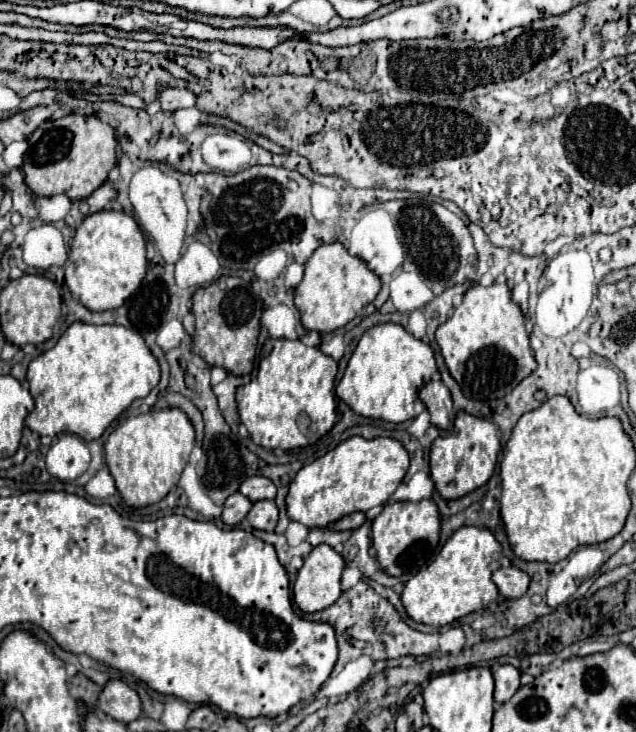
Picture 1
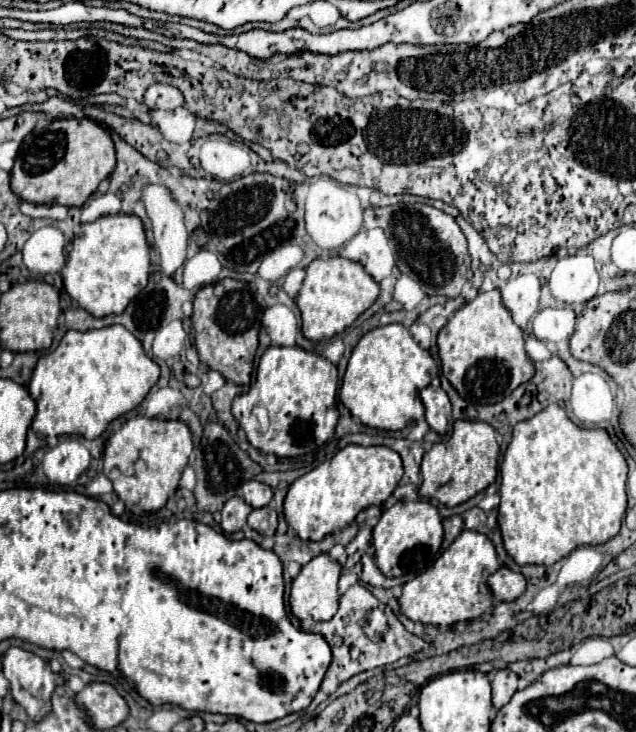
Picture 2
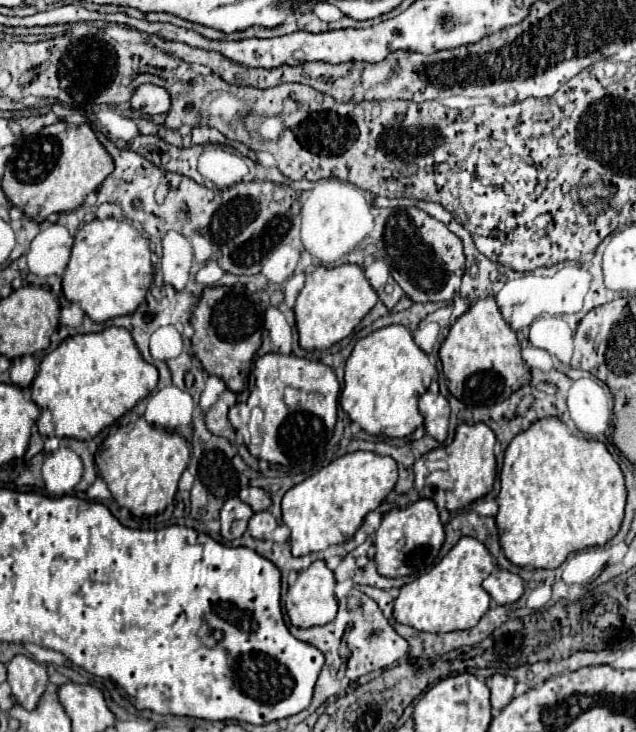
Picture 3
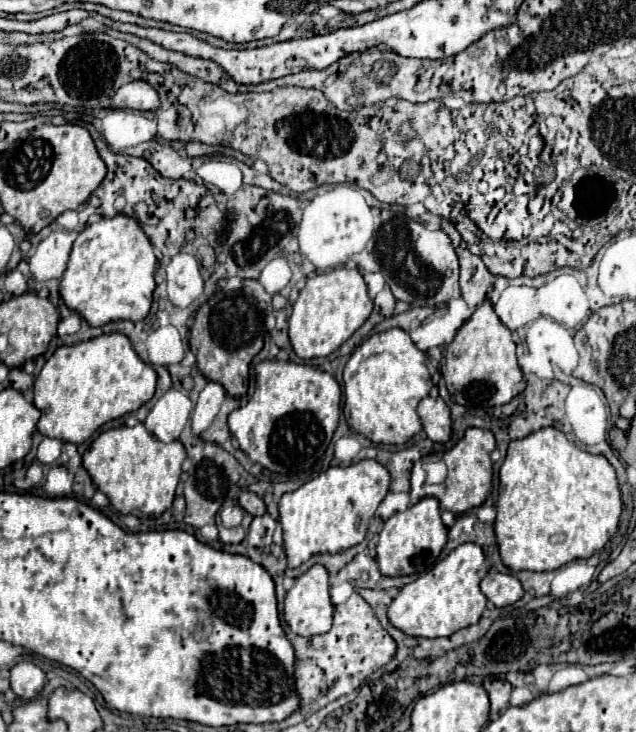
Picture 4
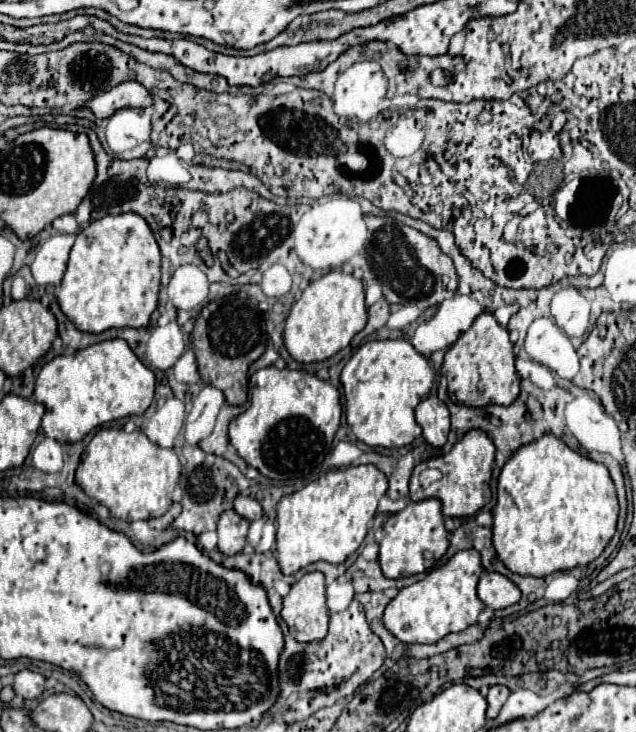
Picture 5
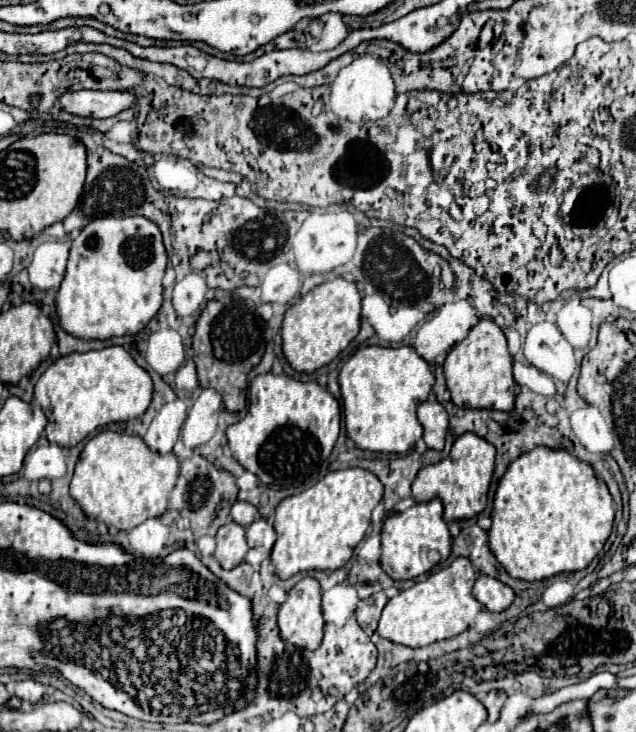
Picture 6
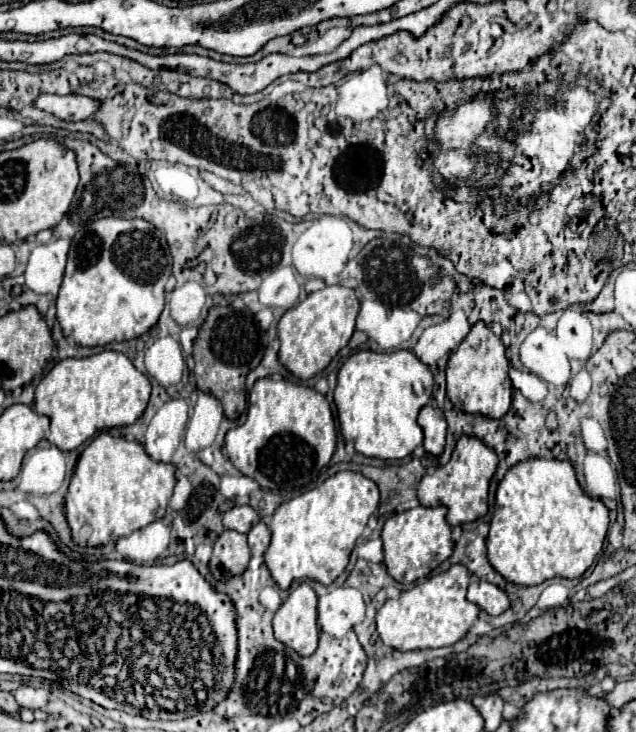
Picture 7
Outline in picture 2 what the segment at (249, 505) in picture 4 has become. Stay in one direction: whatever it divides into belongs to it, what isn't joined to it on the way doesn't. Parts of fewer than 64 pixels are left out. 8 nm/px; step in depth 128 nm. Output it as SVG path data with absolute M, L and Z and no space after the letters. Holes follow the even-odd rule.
M250 480L248 484L244 484L242 488L242 498L252 506L252 508L264 508L272 502L272 488L262 484L262 482L256 482L256 480Z

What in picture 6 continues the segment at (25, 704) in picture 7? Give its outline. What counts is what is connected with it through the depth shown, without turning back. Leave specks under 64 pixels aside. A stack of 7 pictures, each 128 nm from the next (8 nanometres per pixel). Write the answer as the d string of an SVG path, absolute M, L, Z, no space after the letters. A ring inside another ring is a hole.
M22 680L22 682L16 682L16 690L14 694L20 698L20 700L28 700L32 704L40 702L46 694L46 688L44 684L40 682L34 682L34 680Z

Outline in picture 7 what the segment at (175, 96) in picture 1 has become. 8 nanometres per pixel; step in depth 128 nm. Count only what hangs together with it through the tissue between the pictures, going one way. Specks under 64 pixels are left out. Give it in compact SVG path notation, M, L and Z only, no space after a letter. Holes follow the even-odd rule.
M40 94L34 102L38 110L54 114L56 118L70 122L70 120L88 120L96 110L98 102L86 96L56 96L56 94Z

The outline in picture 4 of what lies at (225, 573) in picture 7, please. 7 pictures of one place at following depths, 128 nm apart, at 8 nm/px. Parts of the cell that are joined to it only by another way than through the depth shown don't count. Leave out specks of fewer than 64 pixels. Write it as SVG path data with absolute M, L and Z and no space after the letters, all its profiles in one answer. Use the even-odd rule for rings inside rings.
M244 512L242 522L234 528L226 528L224 524L220 524L220 520L216 520L216 526L218 526L218 532L220 532L220 542L222 544L240 544L244 540L244 536L248 534L250 522L252 522L252 516L248 512Z

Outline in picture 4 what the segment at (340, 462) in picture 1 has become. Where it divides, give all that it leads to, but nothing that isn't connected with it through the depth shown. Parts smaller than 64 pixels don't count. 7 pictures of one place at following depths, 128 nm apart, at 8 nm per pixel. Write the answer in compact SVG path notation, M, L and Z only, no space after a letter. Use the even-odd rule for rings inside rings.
M376 460L328 468L314 480L280 498L280 526L288 568L308 562L316 554L336 554L360 544L366 538L368 522L390 488L388 470Z

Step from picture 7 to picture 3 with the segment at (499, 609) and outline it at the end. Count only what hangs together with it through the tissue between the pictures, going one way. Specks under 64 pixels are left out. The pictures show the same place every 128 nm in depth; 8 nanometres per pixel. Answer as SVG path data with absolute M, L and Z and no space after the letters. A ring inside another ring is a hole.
M496 568L484 582L482 582L482 588L490 594L490 598L496 602L496 604L512 604L516 602L522 592L524 592L524 586L522 586L522 578L518 574L512 574L508 570L502 570L502 568Z

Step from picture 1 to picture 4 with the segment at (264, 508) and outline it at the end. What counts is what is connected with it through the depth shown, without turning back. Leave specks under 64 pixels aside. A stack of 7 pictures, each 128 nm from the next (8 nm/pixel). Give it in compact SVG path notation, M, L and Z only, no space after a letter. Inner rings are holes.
M270 514L264 516L256 516L250 524L250 532L248 532L248 542L250 546L256 548L264 548L272 544L272 534L276 528L276 520Z

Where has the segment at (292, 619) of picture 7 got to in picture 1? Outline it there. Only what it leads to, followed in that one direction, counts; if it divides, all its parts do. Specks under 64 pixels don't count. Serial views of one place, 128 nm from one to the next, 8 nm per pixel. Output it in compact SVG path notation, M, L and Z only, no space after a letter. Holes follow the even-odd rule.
M326 544L316 546L298 570L298 578L294 582L296 606L306 614L332 606L342 594L340 576L344 566L344 558L334 552L334 548Z

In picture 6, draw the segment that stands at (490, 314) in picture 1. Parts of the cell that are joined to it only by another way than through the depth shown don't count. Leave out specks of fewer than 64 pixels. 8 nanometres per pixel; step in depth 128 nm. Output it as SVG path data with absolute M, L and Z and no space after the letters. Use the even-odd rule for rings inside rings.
M480 318L468 336L450 350L444 362L444 376L456 406L500 412L510 412L514 408L516 382L512 376L512 356L506 346L504 332L490 318Z

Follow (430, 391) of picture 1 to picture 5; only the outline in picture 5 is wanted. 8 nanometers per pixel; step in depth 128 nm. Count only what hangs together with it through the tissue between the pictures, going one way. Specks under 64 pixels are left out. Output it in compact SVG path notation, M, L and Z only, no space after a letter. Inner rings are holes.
M434 396L422 400L416 406L416 422L422 428L422 436L430 446L444 446L450 432L450 412L444 402Z

